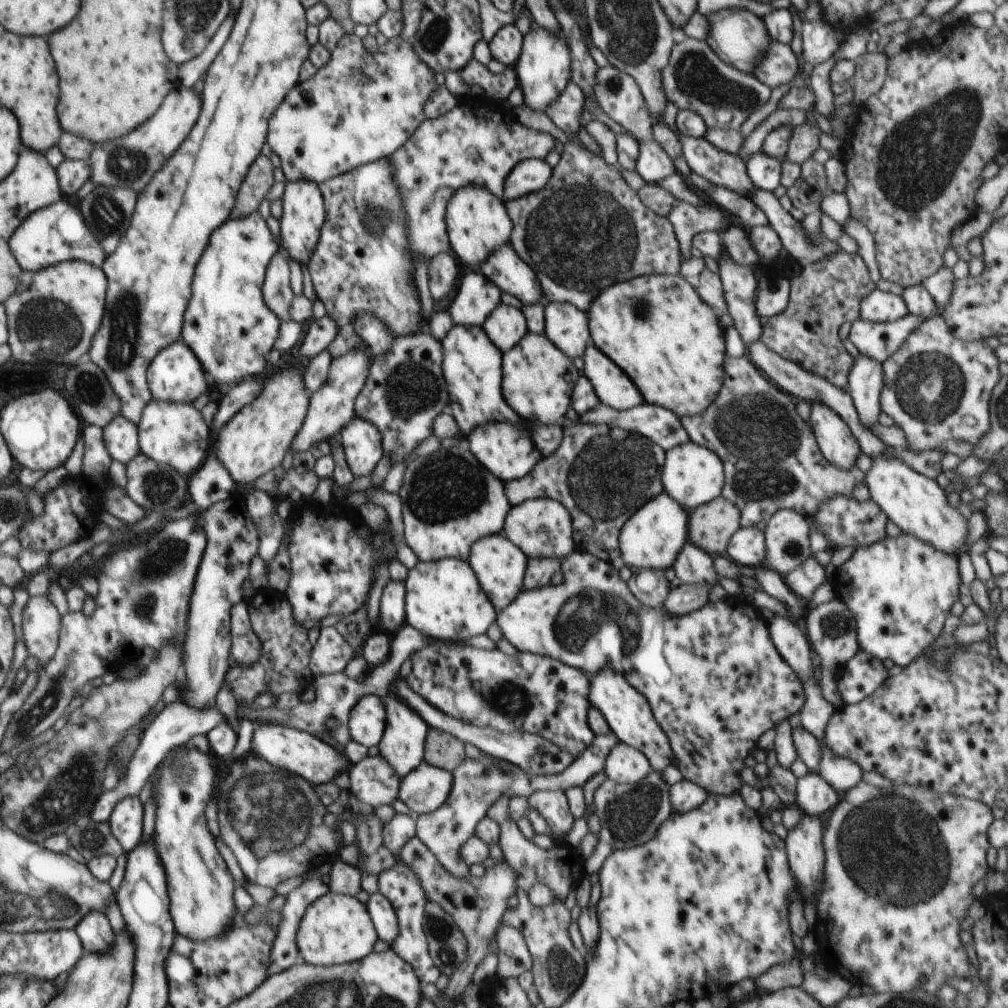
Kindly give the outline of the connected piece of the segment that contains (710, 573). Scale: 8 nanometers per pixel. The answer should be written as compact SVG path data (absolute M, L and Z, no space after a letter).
M687 542L674 561L676 576L683 584L708 583L713 587L718 584L714 570L715 558L694 543Z

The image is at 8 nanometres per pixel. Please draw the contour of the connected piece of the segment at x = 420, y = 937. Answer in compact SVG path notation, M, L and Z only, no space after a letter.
M397 861L392 868L382 871L378 875L378 880L380 887L379 892L392 903L399 920L399 927L401 928L399 935L391 944L390 948L394 949L394 952L396 952L402 960L412 965L416 976L419 978L421 987L435 984L441 972L430 956L429 944L427 943L423 929L423 918L428 898L418 880L417 874L410 867L402 864L402 861Z

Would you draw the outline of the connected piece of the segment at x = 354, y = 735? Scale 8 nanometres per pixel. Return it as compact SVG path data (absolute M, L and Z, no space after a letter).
M374 693L363 696L351 708L348 726L352 740L367 747L378 745L386 728L383 698Z

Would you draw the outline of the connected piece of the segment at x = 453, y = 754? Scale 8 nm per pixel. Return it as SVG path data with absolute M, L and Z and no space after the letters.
M430 728L425 740L424 761L452 772L467 758L464 743L453 734Z

